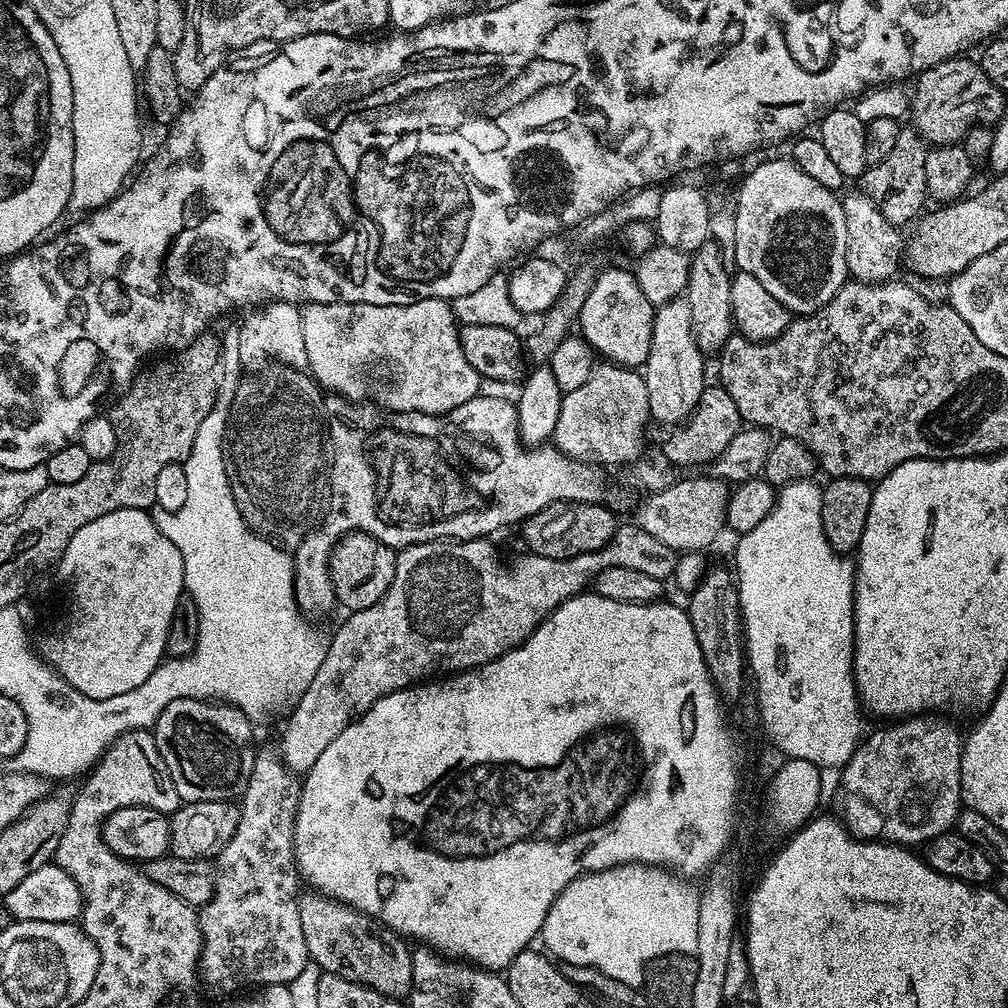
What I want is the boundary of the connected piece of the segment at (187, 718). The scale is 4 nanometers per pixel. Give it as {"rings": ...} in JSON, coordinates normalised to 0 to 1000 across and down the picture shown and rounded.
{"rings":[[[177,692],[157,708],[153,719],[153,729],[157,748],[161,748],[161,756],[165,756],[165,764],[169,764],[169,772],[177,784],[180,795],[208,796],[209,794],[229,794],[241,791],[244,780],[248,776],[248,764],[252,764],[252,752],[255,743],[250,742],[251,715],[246,713],[240,704],[228,698],[192,692]]]}

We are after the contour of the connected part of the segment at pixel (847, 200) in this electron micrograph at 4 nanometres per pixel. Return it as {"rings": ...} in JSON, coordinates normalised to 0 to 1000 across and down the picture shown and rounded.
{"rings":[[[849,188],[840,195],[836,195],[835,201],[837,203],[837,211],[839,212],[839,262],[842,273],[850,280],[855,282],[874,282],[882,277],[886,277],[890,273],[891,260],[895,258],[895,234],[892,234],[890,225],[879,220],[879,216],[875,215],[875,208],[871,208],[871,204],[856,188]]]}

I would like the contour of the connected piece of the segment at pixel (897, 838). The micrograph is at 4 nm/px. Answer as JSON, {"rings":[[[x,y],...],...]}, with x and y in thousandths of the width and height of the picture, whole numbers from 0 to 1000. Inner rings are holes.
{"rings":[[[910,708],[882,718],[882,722],[862,725],[832,767],[831,810],[854,833],[913,839],[941,824],[954,805],[954,726],[952,730],[937,708]]]}

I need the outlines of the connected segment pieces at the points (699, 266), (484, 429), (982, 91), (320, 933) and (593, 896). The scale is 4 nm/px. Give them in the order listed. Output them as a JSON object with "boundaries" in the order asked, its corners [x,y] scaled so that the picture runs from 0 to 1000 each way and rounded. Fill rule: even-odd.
{"boundaries":[[[[701,240],[686,251],[685,272],[681,297],[685,304],[685,319],[690,342],[698,351],[710,351],[727,332],[726,305],[724,304],[724,266],[718,263],[718,254],[708,240]]],[[[329,391],[322,396],[321,409],[324,413],[323,429],[328,440],[327,468],[329,464],[329,473],[326,476],[324,473],[323,480],[324,483],[325,480],[329,483],[329,509],[326,510],[325,517],[321,520],[321,528],[311,527],[292,546],[290,586],[294,589],[295,603],[302,609],[325,607],[328,603],[334,602],[333,587],[329,584],[329,576],[325,574],[325,553],[333,537],[346,528],[362,528],[363,531],[370,532],[390,546],[406,544],[408,540],[418,540],[428,536],[474,536],[487,533],[489,531],[487,528],[492,528],[495,524],[502,523],[503,520],[515,521],[524,512],[534,510],[534,506],[555,496],[572,496],[575,500],[589,500],[600,495],[598,493],[599,484],[595,481],[596,465],[592,461],[582,456],[571,456],[567,452],[563,452],[561,448],[555,448],[551,442],[523,444],[517,439],[512,402],[507,396],[504,398],[496,393],[477,391],[471,393],[466,399],[458,399],[458,403],[440,410],[439,413],[428,413],[418,409],[380,409],[364,399],[349,400],[342,397],[340,393]]],[[[960,58],[936,60],[931,65],[913,72],[908,76],[909,88],[903,91],[903,123],[913,134],[914,139],[925,145],[946,143],[955,140],[960,130],[969,125],[984,125],[997,111],[997,92],[986,85],[979,73],[972,70],[971,63],[960,61]]],[[[314,884],[299,888],[298,910],[300,911],[300,931],[304,931],[306,951],[316,958],[318,965],[343,970],[347,974],[355,974],[367,982],[375,982],[375,986],[383,986],[395,993],[400,993],[408,985],[409,943],[406,938],[401,938],[404,936],[394,926],[381,920],[376,913],[355,904],[354,901],[340,897],[338,893],[328,893],[327,890]]],[[[614,857],[600,865],[575,869],[546,899],[538,922],[539,939],[553,953],[572,956],[575,960],[592,960],[595,968],[613,970],[621,978],[635,980],[644,956],[655,948],[687,946],[692,938],[692,903],[694,891],[682,872],[650,857]]]]}

